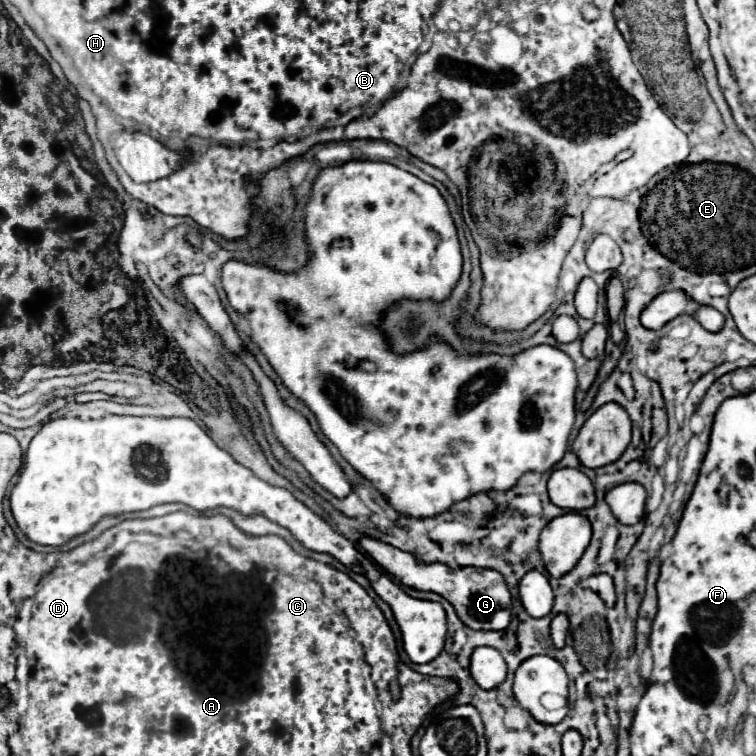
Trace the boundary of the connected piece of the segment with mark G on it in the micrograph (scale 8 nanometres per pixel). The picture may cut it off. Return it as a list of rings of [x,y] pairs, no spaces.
[[[361,537],[359,545],[383,567],[387,569],[399,583],[419,589],[419,591],[433,591],[445,597],[457,617],[471,629],[507,629],[511,621],[511,593],[507,583],[503,581],[501,573],[493,569],[473,569],[473,567],[455,567],[451,569],[445,563],[423,563],[413,553],[401,551],[393,545],[387,545],[373,537]]]

